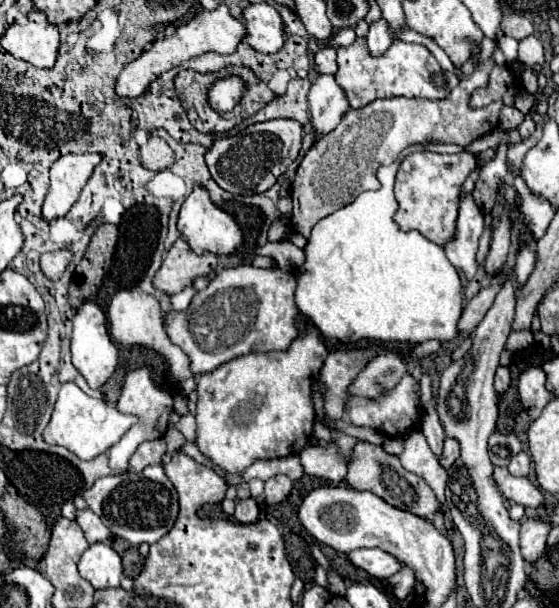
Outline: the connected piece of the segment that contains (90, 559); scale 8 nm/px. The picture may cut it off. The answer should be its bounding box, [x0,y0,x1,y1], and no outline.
[78,542,122,588]

